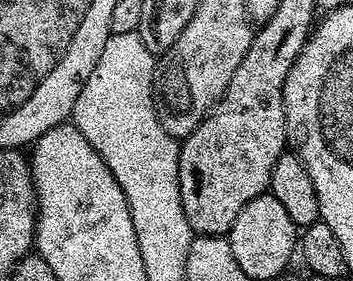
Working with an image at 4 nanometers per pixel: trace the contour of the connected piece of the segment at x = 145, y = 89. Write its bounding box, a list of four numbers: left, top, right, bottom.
[70,32,189,239]

